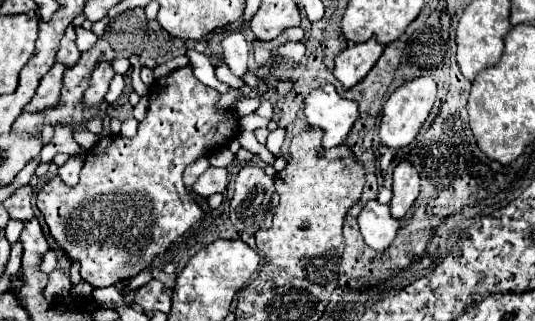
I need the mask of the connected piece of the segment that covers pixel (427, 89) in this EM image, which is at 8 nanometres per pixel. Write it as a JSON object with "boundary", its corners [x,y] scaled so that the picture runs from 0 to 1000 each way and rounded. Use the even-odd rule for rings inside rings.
{"boundary":[[[778,240],[763,259],[755,259],[751,271],[744,271],[718,327],[714,383],[710,383],[710,408],[707,408],[710,439],[729,464],[763,458],[778,433],[785,396],[793,389],[811,315],[815,315],[815,259],[804,240]]]}

